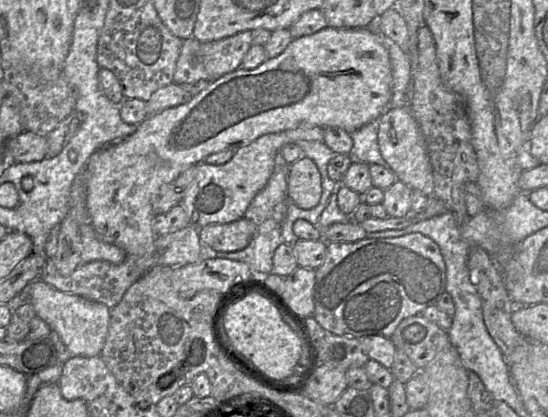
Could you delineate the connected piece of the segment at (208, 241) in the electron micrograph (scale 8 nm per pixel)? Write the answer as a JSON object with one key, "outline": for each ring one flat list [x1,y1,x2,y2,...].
{"outline":[[242,217,226,224,211,224,199,229,203,244,216,252,235,252,244,249,253,238,256,224]]}

